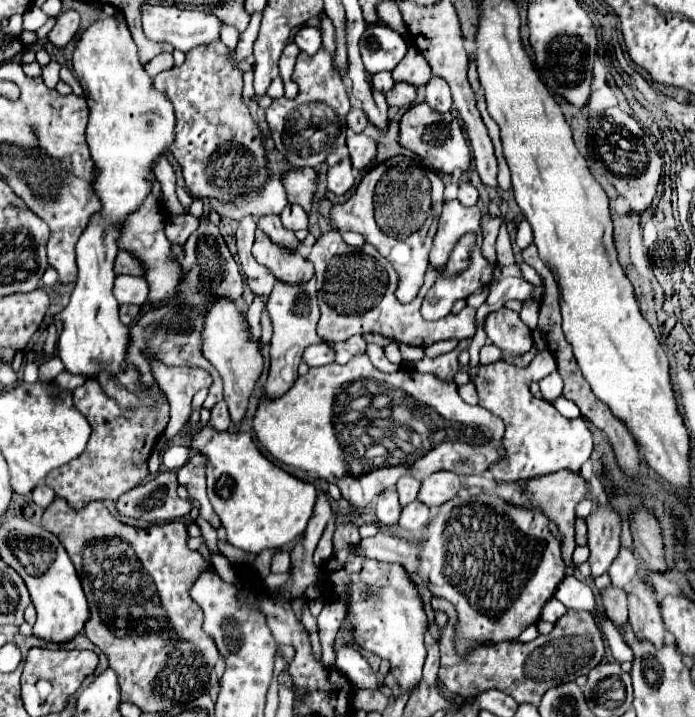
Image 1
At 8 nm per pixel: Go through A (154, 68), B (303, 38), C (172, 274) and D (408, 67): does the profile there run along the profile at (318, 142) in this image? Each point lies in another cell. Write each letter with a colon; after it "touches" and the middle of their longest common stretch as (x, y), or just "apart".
A: apart
B: touches (312, 54)
C: apart
D: apart

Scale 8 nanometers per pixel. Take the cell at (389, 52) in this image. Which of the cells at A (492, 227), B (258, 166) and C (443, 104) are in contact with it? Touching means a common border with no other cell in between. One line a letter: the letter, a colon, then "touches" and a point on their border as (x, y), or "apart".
A: apart
B: apart
C: apart

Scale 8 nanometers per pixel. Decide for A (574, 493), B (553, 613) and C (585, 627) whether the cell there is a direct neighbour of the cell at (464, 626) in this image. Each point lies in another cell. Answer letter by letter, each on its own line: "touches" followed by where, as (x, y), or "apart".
A: touches (553, 530)
B: touches (543, 606)
C: touches (455, 630)

